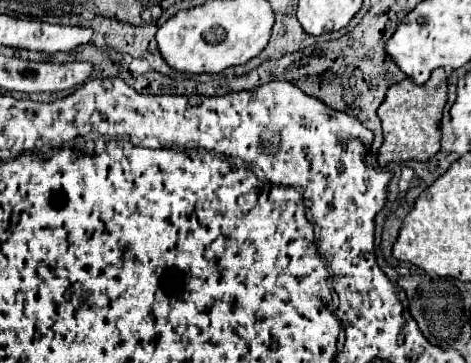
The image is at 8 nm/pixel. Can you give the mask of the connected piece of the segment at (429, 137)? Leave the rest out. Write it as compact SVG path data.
M439 67L431 73L425 85L415 85L411 79L403 79L397 85L391 85L385 101L377 109L377 115L383 123L383 145L377 153L379 165L387 165L391 161L427 161L441 147L441 113L447 103L447 75Z

